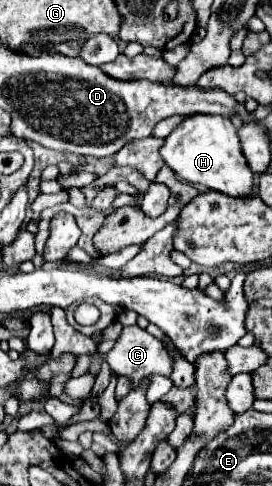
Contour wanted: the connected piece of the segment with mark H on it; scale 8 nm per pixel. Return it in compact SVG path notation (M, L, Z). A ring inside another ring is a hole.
M194 114L176 126L176 130L166 138L160 154L176 176L190 184L200 184L232 198L248 198L254 194L254 174L242 154L240 136L230 119Z

